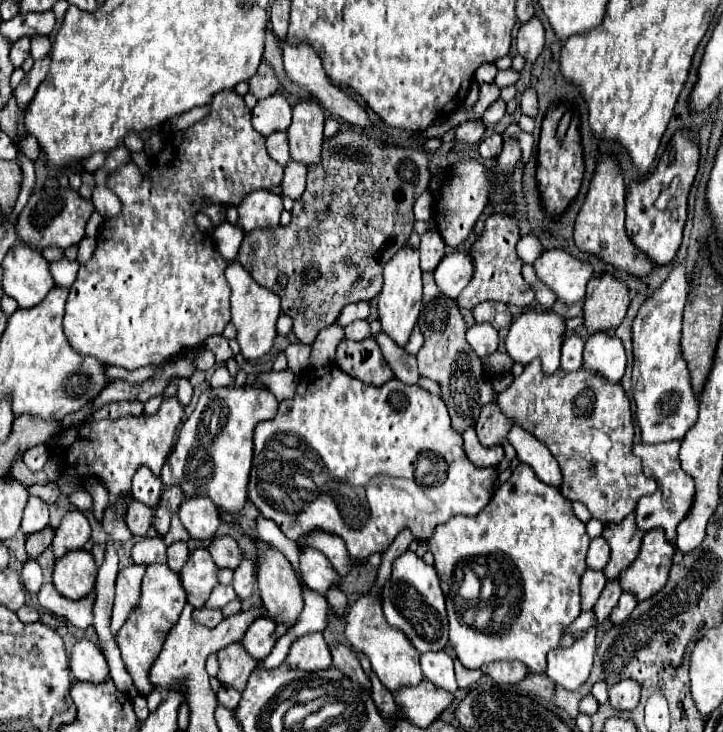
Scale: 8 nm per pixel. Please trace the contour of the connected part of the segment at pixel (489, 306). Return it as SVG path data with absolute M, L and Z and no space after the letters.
M492 300L482 302L472 310L472 314L474 314L476 322L488 322L496 330L510 328L510 324L512 324L512 314L510 314L508 306L502 302L492 302Z

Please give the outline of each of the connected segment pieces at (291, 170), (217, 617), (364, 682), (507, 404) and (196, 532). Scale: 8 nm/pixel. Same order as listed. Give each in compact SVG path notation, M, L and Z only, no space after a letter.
M288 162L288 166L284 168L284 180L282 180L282 190L286 196L290 196L292 200L298 200L298 196L302 198L304 190L306 190L306 174L308 168L302 166L300 162Z
M194 610L192 618L194 618L196 624L208 626L208 628L216 628L222 622L224 616L222 616L220 610Z
M342 644L330 646L330 648L332 648L332 666L338 668L344 676L352 678L352 682L356 682L356 684L358 684L360 688L364 688L366 692L372 692L370 678L364 674L356 652L354 652L350 646L342 646Z
M534 360L498 394L496 402L512 424L528 430L552 452L562 470L560 492L570 502L582 502L592 518L604 524L622 522L634 512L638 498L654 494L656 482L642 474L632 454L634 424L620 384L610 384L582 368L572 374L558 370L554 376L544 376L540 362Z
M186 498L178 516L192 538L212 538L220 526L220 514L210 498Z

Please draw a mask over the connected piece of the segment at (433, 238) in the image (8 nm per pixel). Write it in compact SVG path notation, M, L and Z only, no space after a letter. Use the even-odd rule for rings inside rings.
M430 228L420 236L420 268L424 272L434 272L434 268L444 258L444 242L438 230Z

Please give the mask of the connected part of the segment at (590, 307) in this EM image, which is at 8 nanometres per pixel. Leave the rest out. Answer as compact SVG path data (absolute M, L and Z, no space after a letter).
M604 274L598 278L592 278L588 282L582 316L582 326L594 334L594 332L610 332L616 330L618 324L624 320L626 310L630 304L628 288L614 276Z

